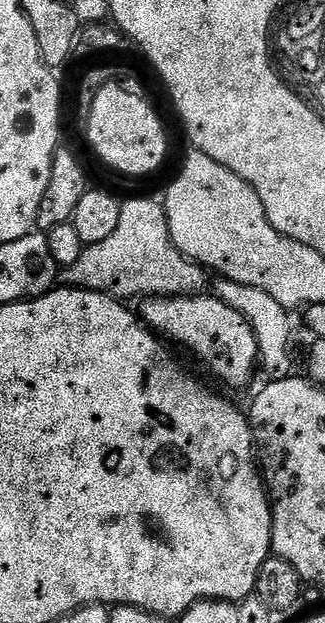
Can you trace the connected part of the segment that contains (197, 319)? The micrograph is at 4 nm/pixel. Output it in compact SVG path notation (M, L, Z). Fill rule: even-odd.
M186 296L180 300L147 298L140 303L139 317L148 329L162 339L170 338L185 350L190 350L219 381L233 390L241 390L253 378L258 369L257 341L251 324L227 308L215 296Z

